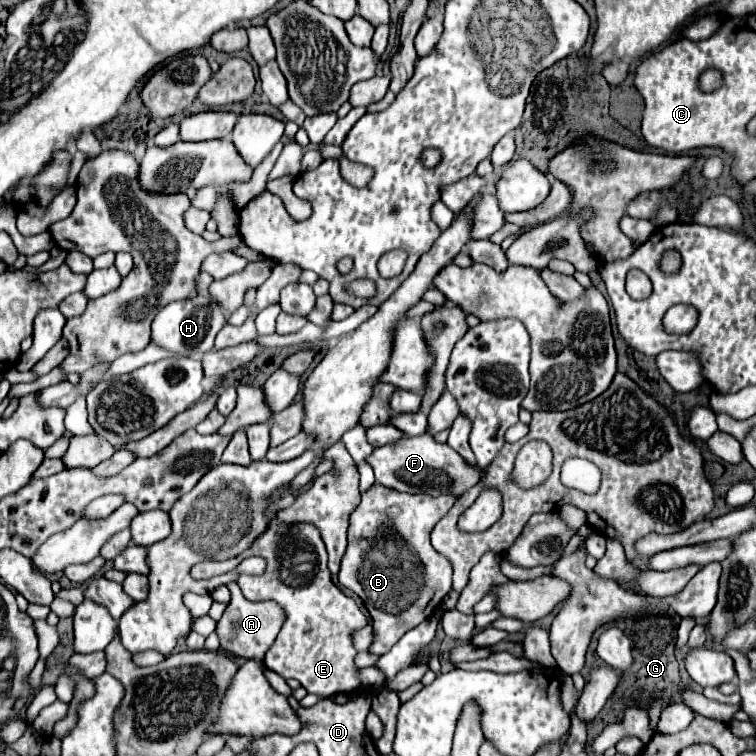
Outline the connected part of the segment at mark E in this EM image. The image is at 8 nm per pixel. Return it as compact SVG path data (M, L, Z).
M274 516L268 528L254 540L254 544L242 552L238 558L214 562L206 560L192 568L192 576L212 578L224 572L234 570L244 558L262 556L266 560L266 570L260 576L238 576L238 586L244 598L252 602L276 600L288 612L288 618L274 642L274 646L266 652L264 664L278 672L282 678L296 678L310 694L332 696L338 692L354 692L360 688L360 680L356 678L354 656L356 650L352 646L350 634L368 624L368 618L360 612L356 602L346 596L330 576L326 566L328 554L326 546L320 538L320 532L314 524L286 524L278 522Z

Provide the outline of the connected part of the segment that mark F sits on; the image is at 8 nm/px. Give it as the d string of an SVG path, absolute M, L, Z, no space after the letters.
M430 434L402 436L394 444L374 448L374 452L370 454L370 458L366 458L366 462L372 466L378 484L394 488L398 492L412 492L412 494L422 492L430 496L438 496L440 492L446 492L458 498L480 480L478 468L466 466L462 458L458 458L458 454L450 450L448 444L436 442Z

